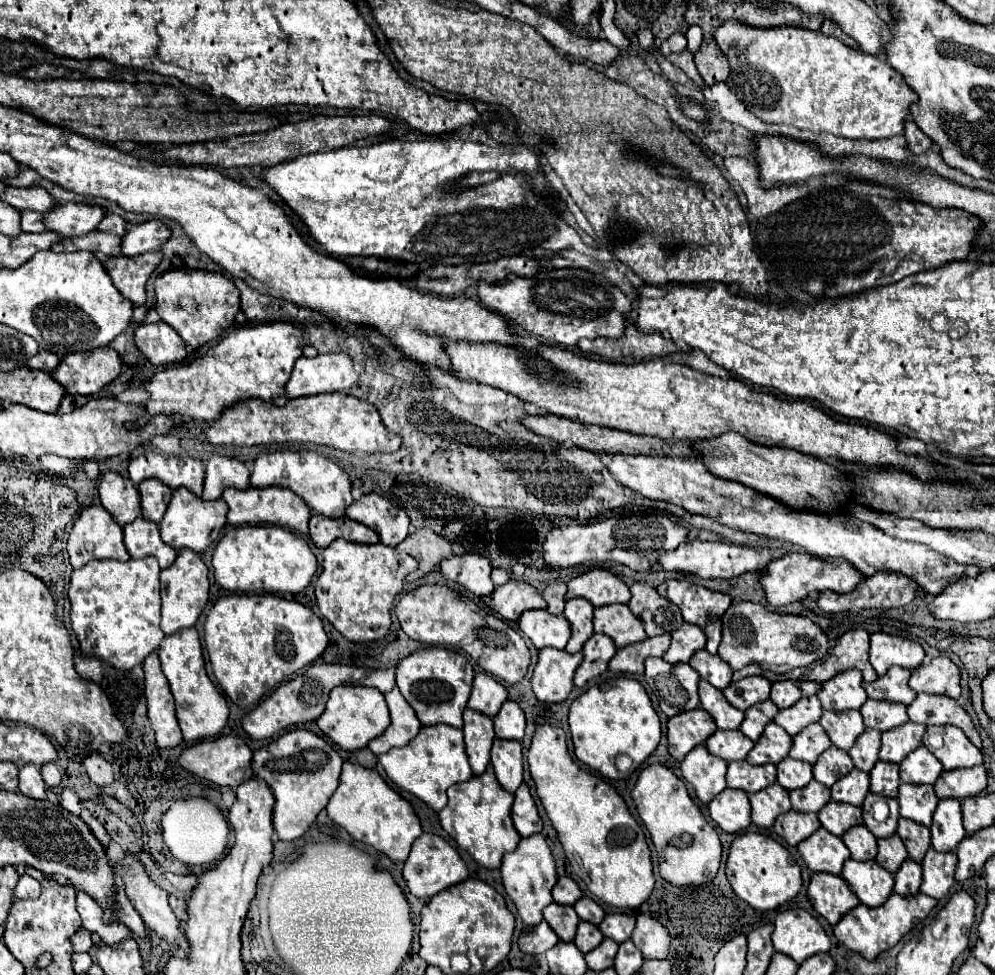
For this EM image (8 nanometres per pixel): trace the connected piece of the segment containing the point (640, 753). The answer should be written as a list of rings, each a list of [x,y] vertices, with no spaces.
[[[628,677],[614,679],[608,691],[602,691],[600,687],[590,687],[586,693],[582,693],[570,705],[568,725],[576,757],[608,779],[624,779],[624,775],[614,765],[616,755],[630,755],[634,761],[632,769],[638,769],[658,747],[662,737],[660,719],[652,707],[646,689],[638,681]]]

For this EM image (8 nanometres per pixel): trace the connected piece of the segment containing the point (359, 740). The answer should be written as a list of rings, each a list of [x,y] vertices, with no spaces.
[[[340,685],[332,689],[326,709],[316,719],[316,723],[322,729],[322,733],[328,735],[336,745],[340,745],[346,751],[354,751],[364,749],[374,737],[384,733],[384,729],[390,725],[390,715],[384,695],[378,689],[362,685]]]

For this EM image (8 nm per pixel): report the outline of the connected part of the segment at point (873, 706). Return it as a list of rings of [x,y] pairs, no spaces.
[[[868,699],[862,709],[864,725],[868,729],[878,729],[878,731],[890,731],[896,729],[904,723],[908,723],[906,715],[906,705],[900,703],[890,703],[890,701],[872,701]]]

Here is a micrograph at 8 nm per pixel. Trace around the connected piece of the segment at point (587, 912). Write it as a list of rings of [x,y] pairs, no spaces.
[[[582,897],[582,899],[578,899],[576,903],[574,903],[574,911],[578,913],[578,917],[582,919],[582,921],[588,921],[588,923],[594,923],[594,925],[600,925],[600,921],[604,919],[604,909],[596,903],[596,901],[592,901],[592,899],[588,899],[588,897]]]

